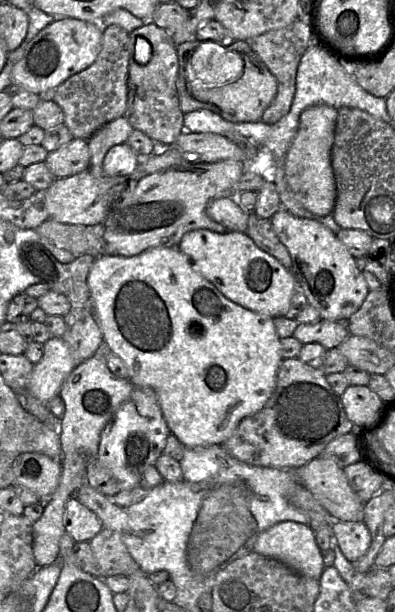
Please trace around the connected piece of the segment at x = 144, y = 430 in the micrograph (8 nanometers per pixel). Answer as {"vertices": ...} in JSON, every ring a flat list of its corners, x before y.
{"vertices":[[134,387,127,401,116,410,101,433,97,459,117,480,120,491,140,486,145,469,163,454,170,431,153,390]]}

